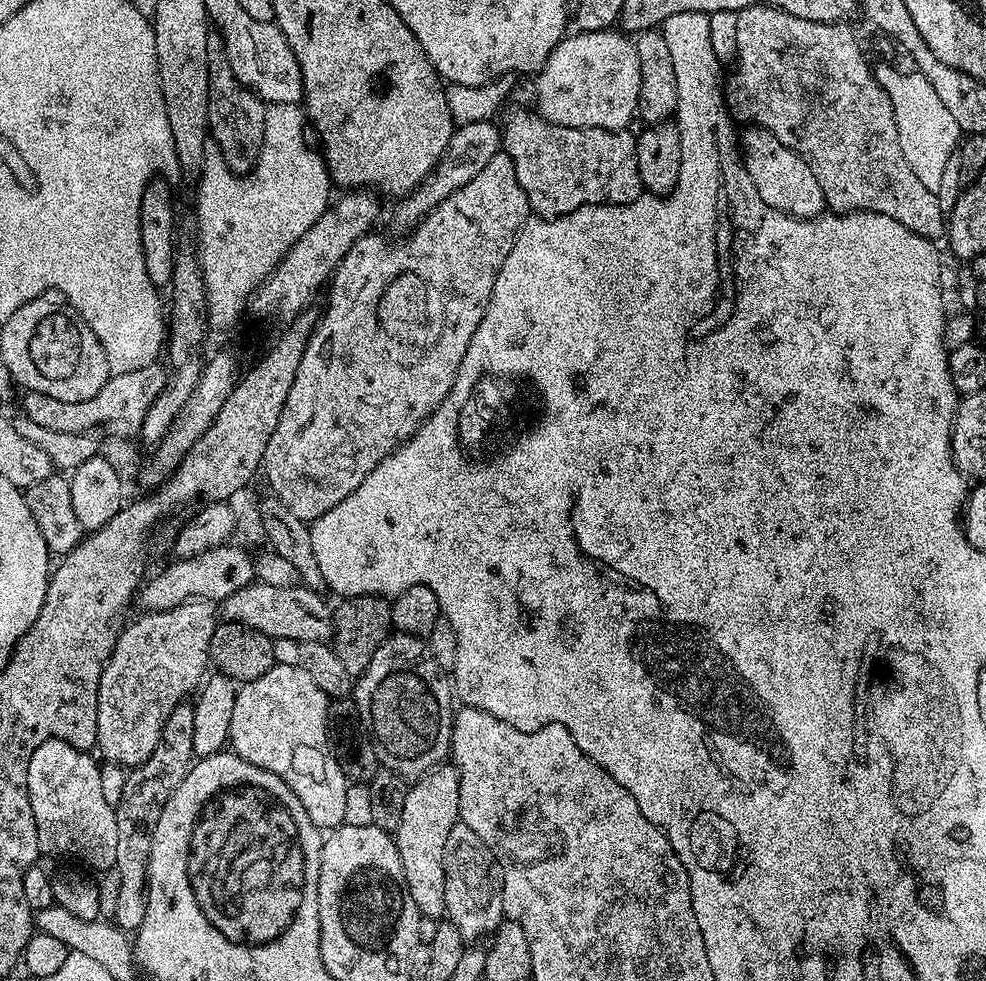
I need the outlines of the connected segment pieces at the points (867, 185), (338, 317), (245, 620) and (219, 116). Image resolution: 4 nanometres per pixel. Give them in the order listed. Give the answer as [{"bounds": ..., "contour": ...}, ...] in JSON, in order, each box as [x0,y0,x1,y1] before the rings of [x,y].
[{"bounds":[726,2,946,241],"contour":[[[758,2],[753,8],[743,8],[738,16],[738,50],[734,61],[736,73],[726,80],[726,107],[732,113],[733,121],[748,120],[744,122],[755,122],[759,127],[768,128],[782,142],[782,146],[790,146],[810,166],[810,171],[822,186],[825,205],[830,206],[831,211],[836,214],[845,212],[874,212],[877,216],[889,216],[894,218],[906,230],[914,230],[914,234],[924,236],[927,240],[935,241],[936,236],[943,237],[946,232],[946,215],[939,208],[939,198],[937,193],[926,190],[922,182],[918,182],[918,177],[914,175],[914,170],[910,170],[910,162],[906,162],[906,154],[902,154],[901,143],[899,142],[898,126],[894,122],[894,106],[890,106],[890,98],[886,90],[876,80],[876,73],[870,67],[868,60],[864,57],[864,52],[860,49],[860,44],[856,41],[854,33],[848,29],[847,23],[823,24],[822,22],[810,22],[806,18],[798,18],[789,12],[783,12],[780,8],[769,8],[767,3]]]},{"bounds":[263,150,530,521],"contour":[[[501,150],[466,182],[464,188],[459,188],[446,202],[442,202],[431,216],[424,217],[415,228],[411,229],[409,238],[405,244],[388,244],[384,236],[369,234],[358,238],[354,246],[342,258],[342,262],[336,267],[332,274],[330,283],[327,285],[328,305],[324,308],[324,313],[319,313],[316,329],[310,334],[306,342],[306,350],[302,354],[302,363],[298,365],[298,374],[294,378],[294,386],[290,386],[290,394],[286,398],[286,406],[282,406],[282,414],[278,418],[278,426],[274,434],[270,434],[270,442],[266,446],[264,455],[263,471],[268,471],[268,484],[271,491],[286,506],[290,506],[290,511],[298,514],[298,518],[306,521],[314,521],[326,510],[330,510],[338,502],[342,502],[347,496],[354,491],[382,462],[391,452],[395,452],[401,444],[406,443],[412,435],[423,426],[424,421],[429,420],[438,410],[438,406],[448,397],[450,390],[456,381],[456,375],[460,369],[462,358],[466,358],[466,346],[470,346],[470,338],[474,338],[474,330],[482,322],[482,318],[488,309],[488,303],[494,290],[494,282],[498,278],[498,270],[502,270],[502,262],[506,262],[506,254],[514,246],[516,236],[520,233],[521,228],[528,223],[530,219],[530,209],[528,199],[518,186],[518,178],[514,172],[514,162],[508,157],[507,152]]]},{"bounds":[222,582,333,642],"contour":[[[253,582],[222,601],[222,616],[225,621],[250,626],[262,634],[281,640],[328,642],[332,639],[333,609],[330,604],[328,608],[327,602],[320,595],[317,589],[307,586],[279,588]]]},{"bounds":[206,31,267,174],"contour":[[[209,31],[206,42],[208,59],[208,126],[218,154],[233,174],[248,174],[257,167],[266,134],[267,107],[259,96],[238,82],[226,56],[224,39],[219,32]]]}]

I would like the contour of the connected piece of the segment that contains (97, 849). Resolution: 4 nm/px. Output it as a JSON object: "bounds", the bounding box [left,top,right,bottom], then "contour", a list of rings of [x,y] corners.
{"bounds":[26,740,118,870],"contour":[[[65,740],[42,742],[30,758],[26,774],[30,810],[34,814],[41,853],[73,856],[92,868],[112,870],[118,858],[116,810],[102,795],[100,764],[90,753]]]}

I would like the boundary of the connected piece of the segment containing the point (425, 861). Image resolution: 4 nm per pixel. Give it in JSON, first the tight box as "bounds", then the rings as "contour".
{"bounds":[394,762,460,917],"contour":[[[445,762],[425,772],[409,787],[406,794],[406,806],[402,806],[402,822],[394,834],[398,858],[402,858],[402,874],[406,874],[406,886],[414,906],[418,906],[421,917],[445,915],[446,906],[446,870],[444,869],[444,851],[446,838],[460,818],[458,790],[460,775],[455,763]]]}

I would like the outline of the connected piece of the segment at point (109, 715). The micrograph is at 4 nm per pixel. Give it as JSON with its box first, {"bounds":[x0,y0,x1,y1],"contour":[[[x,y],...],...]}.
{"bounds":[94,600,218,770],"contour":[[[187,600],[184,604],[161,612],[144,612],[121,631],[102,670],[98,686],[98,722],[94,744],[100,747],[99,755],[104,755],[105,761],[128,770],[146,762],[146,758],[154,754],[158,738],[162,738],[162,726],[166,726],[166,718],[170,718],[177,706],[185,703],[201,687],[206,676],[204,667],[207,669],[210,664],[210,638],[218,623],[217,609],[215,612],[212,608],[215,607],[206,600]]]}

